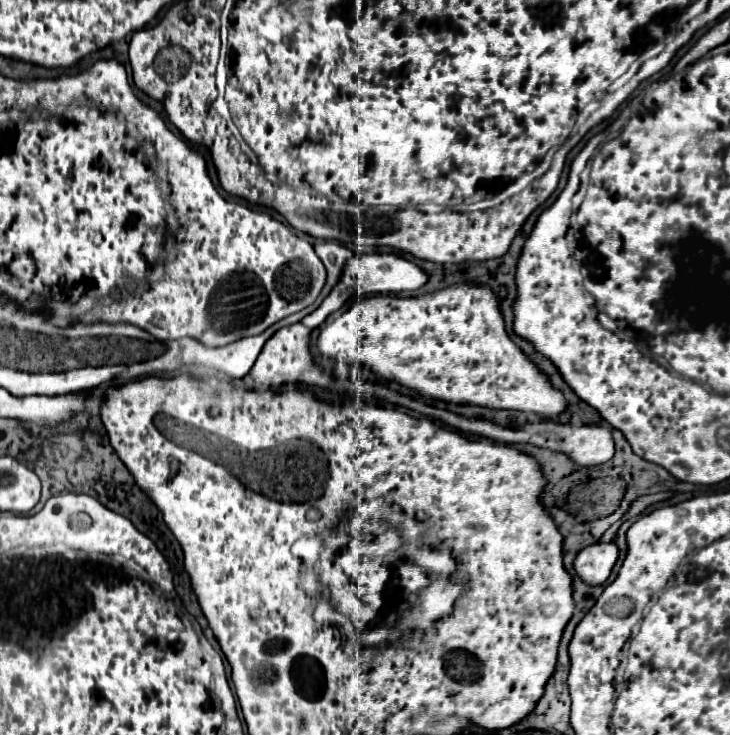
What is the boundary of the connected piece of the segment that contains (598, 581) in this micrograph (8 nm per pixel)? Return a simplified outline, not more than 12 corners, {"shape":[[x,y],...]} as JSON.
{"shape":[[594,543],[578,553],[574,569],[588,585],[610,577],[618,545]]}

